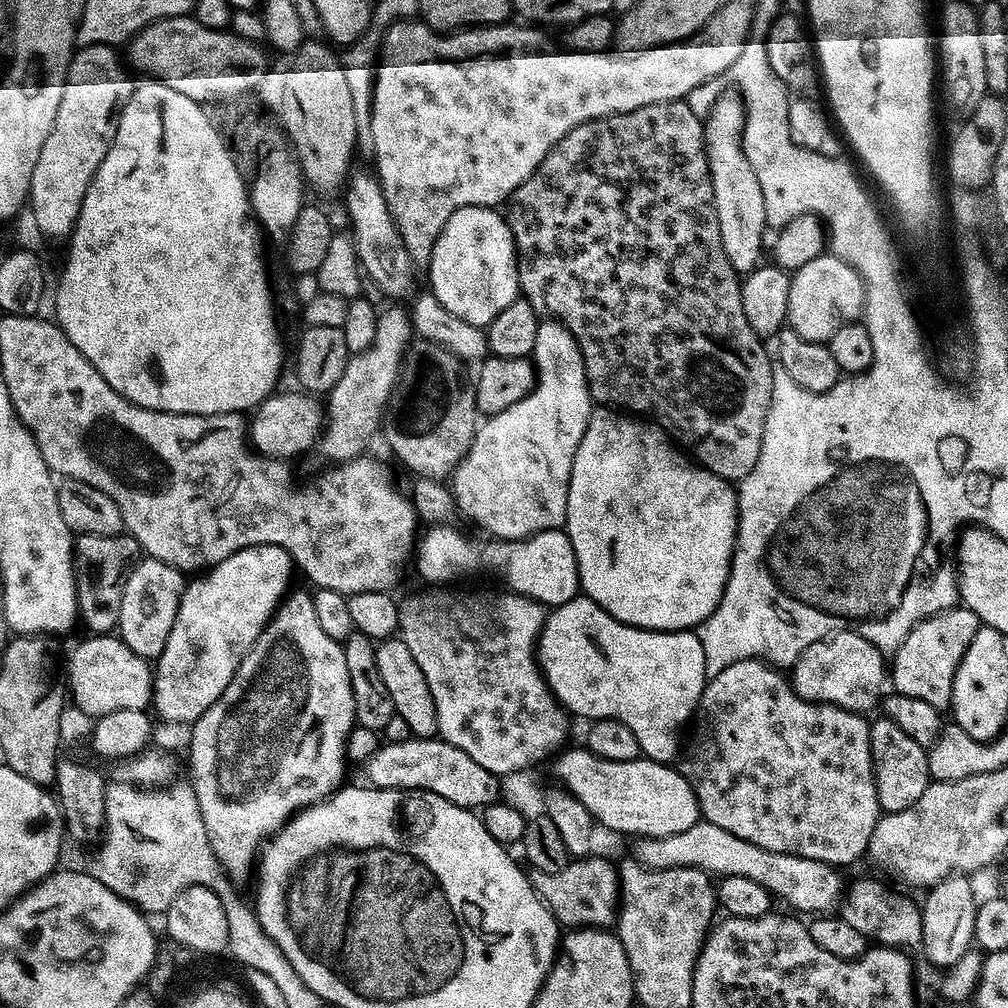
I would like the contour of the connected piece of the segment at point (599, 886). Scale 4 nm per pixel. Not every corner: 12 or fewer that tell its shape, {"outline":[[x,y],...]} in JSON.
{"outline":[[573,859],[531,873],[561,925],[611,929],[622,907],[617,865]]}

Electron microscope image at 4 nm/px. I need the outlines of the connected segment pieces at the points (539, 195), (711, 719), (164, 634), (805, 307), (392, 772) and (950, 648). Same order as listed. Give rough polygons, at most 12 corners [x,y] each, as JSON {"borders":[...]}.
{"borders":[[[687,99],[510,197],[600,406],[745,480],[774,360]],[[739,660],[678,771],[701,817],[833,866],[882,815],[869,721]],[[141,559],[122,594],[118,635],[149,662],[170,638],[180,569]],[[835,254],[790,279],[787,327],[823,344],[861,319],[864,283]],[[439,738],[385,743],[369,785],[480,810],[501,781]],[[957,606],[923,620],[890,660],[890,684],[944,710],[982,627]]]}

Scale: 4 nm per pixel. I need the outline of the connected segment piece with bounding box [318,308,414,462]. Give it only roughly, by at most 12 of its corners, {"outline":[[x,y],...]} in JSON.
{"outline":[[407,311],[379,313],[374,342],[327,393],[318,449],[361,455],[413,343]]}

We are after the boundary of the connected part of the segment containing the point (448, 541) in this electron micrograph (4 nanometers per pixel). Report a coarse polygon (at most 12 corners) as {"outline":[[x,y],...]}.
{"outline":[[432,526],[415,553],[428,582],[489,568],[545,606],[581,591],[567,531],[471,544]]}

